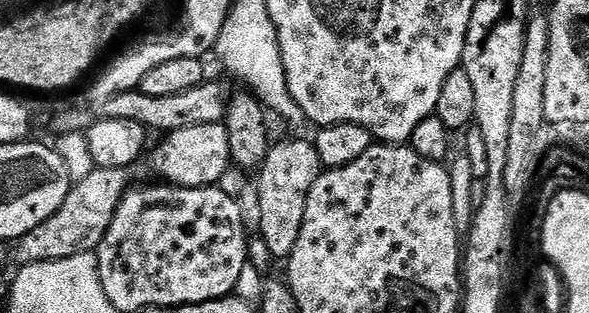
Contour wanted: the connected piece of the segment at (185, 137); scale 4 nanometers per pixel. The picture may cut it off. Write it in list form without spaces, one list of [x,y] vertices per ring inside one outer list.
[[[223,122],[214,124],[196,124],[194,128],[178,128],[169,130],[164,138],[156,146],[152,154],[152,170],[157,174],[161,183],[170,186],[185,186],[187,190],[202,190],[205,186],[215,186],[221,180],[220,177],[227,172],[228,166],[233,165],[230,152],[230,138],[227,136],[227,128]]]

